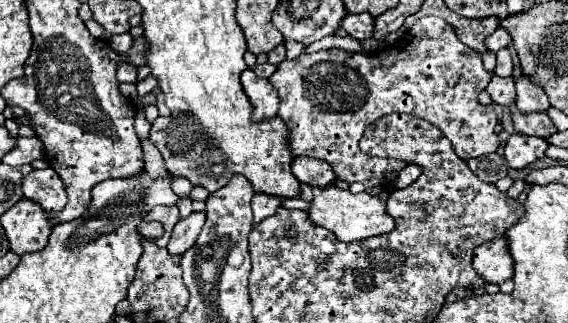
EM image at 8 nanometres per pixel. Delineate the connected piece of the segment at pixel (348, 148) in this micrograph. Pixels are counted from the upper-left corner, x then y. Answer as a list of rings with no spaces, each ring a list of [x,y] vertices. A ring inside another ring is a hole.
[[[425,16],[413,24],[413,28],[393,46],[385,46],[379,52],[361,54],[361,52],[347,52],[347,50],[319,50],[313,54],[301,54],[295,60],[283,60],[277,70],[269,76],[269,82],[277,88],[281,106],[279,118],[287,126],[287,142],[293,156],[311,156],[321,158],[331,164],[335,174],[345,182],[361,182],[367,188],[373,186],[387,186],[397,180],[397,174],[405,168],[405,162],[391,160],[391,158],[377,158],[363,154],[359,150],[359,140],[363,130],[381,116],[391,112],[405,112],[417,118],[423,118],[437,126],[449,140],[455,154],[461,160],[477,158],[499,148],[499,136],[495,134],[497,114],[493,106],[481,106],[477,100],[479,92],[487,88],[491,80],[491,72],[483,68],[481,56],[467,48],[457,34],[453,32],[451,24],[437,16]]]

